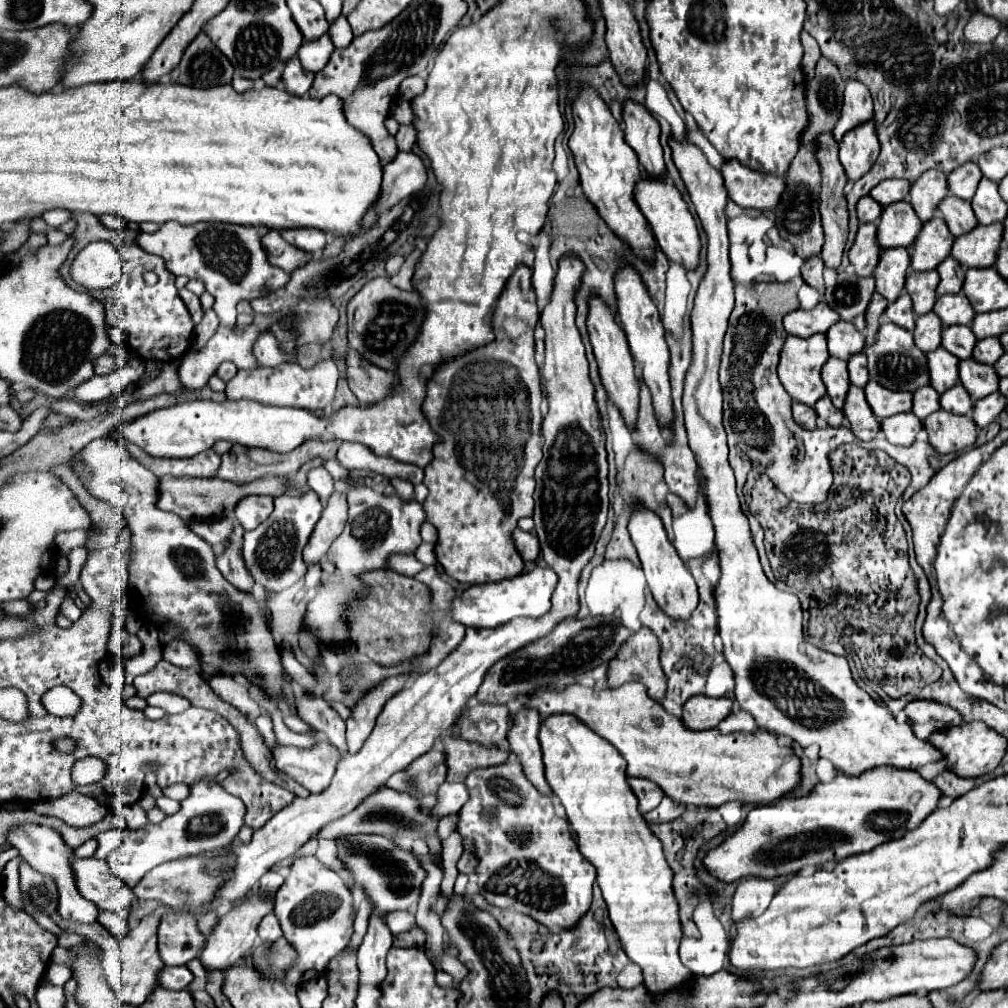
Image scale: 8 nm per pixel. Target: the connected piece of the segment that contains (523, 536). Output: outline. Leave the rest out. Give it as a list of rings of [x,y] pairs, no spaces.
[[[516,527],[516,529],[510,533],[510,539],[512,539],[514,547],[518,549],[518,553],[522,555],[524,561],[534,561],[534,559],[538,557],[540,547],[538,547],[538,537],[536,537],[536,535],[526,533],[526,531],[522,531],[522,529]]]

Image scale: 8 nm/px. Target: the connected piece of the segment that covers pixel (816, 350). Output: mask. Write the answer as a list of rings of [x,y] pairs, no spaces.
[[[788,335],[786,343],[782,347],[782,355],[780,355],[778,377],[792,399],[806,403],[806,405],[816,405],[816,401],[826,395],[826,385],[822,381],[822,367],[830,359],[826,343],[828,343],[826,335],[812,335],[808,339]]]

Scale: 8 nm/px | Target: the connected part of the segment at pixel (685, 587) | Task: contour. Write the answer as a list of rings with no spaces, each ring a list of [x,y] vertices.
[[[636,509],[632,513],[632,519],[628,523],[628,531],[632,537],[632,543],[638,551],[640,563],[642,563],[642,571],[646,575],[648,587],[654,595],[654,601],[658,603],[658,607],[672,619],[678,621],[688,621],[694,613],[694,609],[698,607],[698,587],[696,581],[692,577],[692,573],[686,569],[684,561],[678,557],[674,545],[668,541],[666,531],[662,527],[662,521],[644,509]]]

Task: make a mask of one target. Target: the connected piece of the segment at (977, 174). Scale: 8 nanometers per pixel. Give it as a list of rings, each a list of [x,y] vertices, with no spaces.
[[[964,163],[962,167],[956,167],[948,175],[948,189],[952,195],[970,201],[974,197],[974,191],[978,189],[978,183],[982,179],[982,171],[976,163]]]

